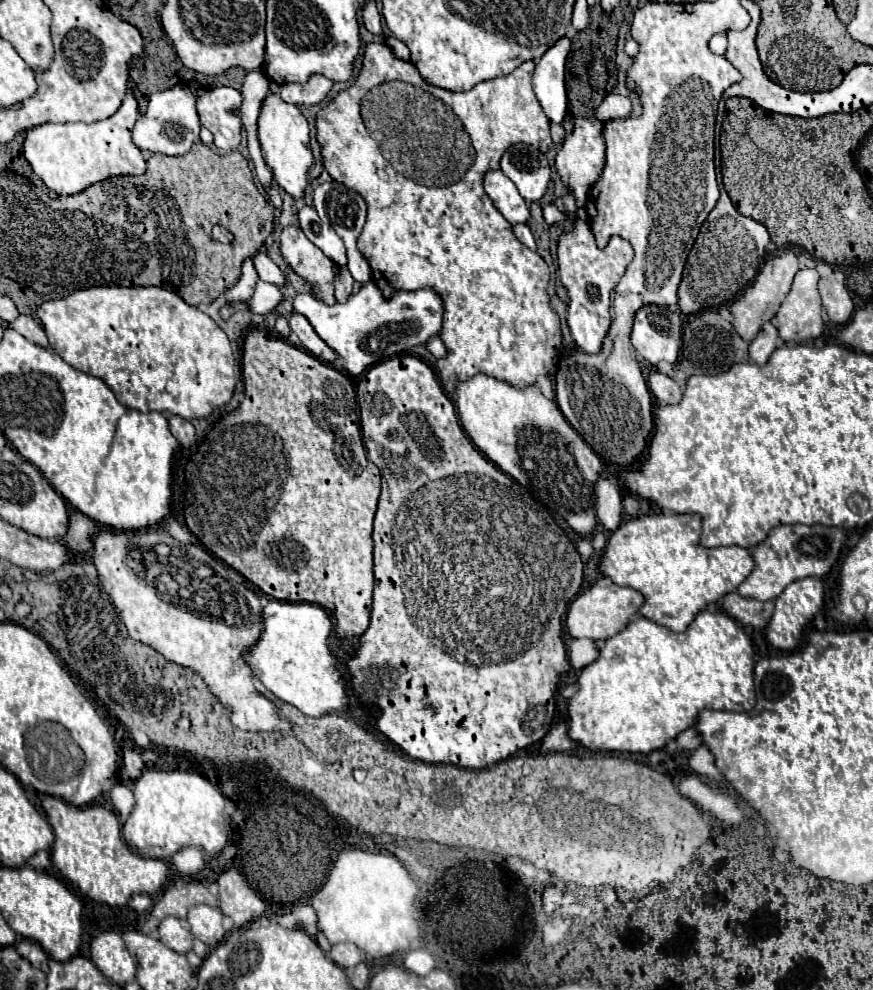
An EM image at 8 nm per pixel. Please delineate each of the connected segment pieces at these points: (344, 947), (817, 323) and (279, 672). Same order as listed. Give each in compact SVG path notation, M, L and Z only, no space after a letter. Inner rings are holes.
M336 943L336 945L332 945L328 957L340 967L354 967L356 963L362 961L362 953L358 951L358 947L354 943Z
M804 267L796 273L790 293L778 307L776 323L786 343L802 343L824 333L816 269Z
M270 599L262 611L262 633L242 657L252 667L254 677L270 693L306 715L320 717L350 703L344 671L328 647L330 633L330 615L320 605Z

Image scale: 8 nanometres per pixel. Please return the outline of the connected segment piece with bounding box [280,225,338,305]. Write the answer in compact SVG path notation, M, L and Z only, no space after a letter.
M284 227L280 233L280 253L284 261L312 285L316 299L334 305L334 277L338 275L338 265L328 259L304 233L300 227Z

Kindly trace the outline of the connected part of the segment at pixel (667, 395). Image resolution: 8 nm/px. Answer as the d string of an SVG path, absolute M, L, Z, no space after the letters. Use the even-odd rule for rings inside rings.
M658 369L650 371L648 387L656 395L658 403L678 403L682 397L682 389L668 375L660 373Z

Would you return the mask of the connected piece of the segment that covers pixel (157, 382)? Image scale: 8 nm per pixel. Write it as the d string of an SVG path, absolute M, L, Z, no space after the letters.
M90 287L78 289L62 299L44 301L38 307L50 347L82 373L100 377L114 391L116 399L130 409L148 413L160 411L184 419L208 417L212 409L232 399L234 355L226 333L198 307L188 305L180 295L164 287Z

